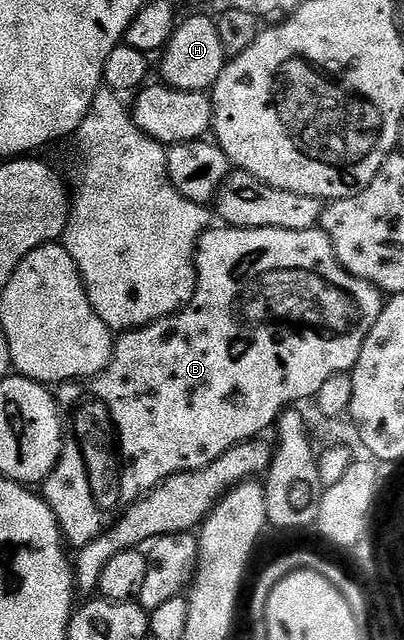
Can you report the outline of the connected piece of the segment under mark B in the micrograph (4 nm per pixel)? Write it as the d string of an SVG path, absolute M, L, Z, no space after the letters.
M209 228L199 238L199 247L195 250L195 291L189 304L167 318L150 322L148 326L120 333L116 337L115 351L107 369L93 378L64 382L58 387L57 401L63 419L63 451L59 463L53 468L46 482L42 483L41 494L47 499L49 508L53 508L64 543L68 547L84 546L104 534L118 521L119 515L127 507L132 506L150 490L155 490L169 476L186 470L200 470L213 464L229 448L258 439L262 435L259 433L270 426L272 429L278 423L279 415L292 404L303 404L299 402L305 401L306 398L307 401L314 399L315 395L321 392L321 384L325 384L329 376L346 374L354 368L357 356L361 356L365 336L369 336L369 328L373 328L373 324L377 324L377 316L381 316L384 295L373 284L344 271L342 264L337 260L329 236L321 228L301 232L281 228L215 229Z

